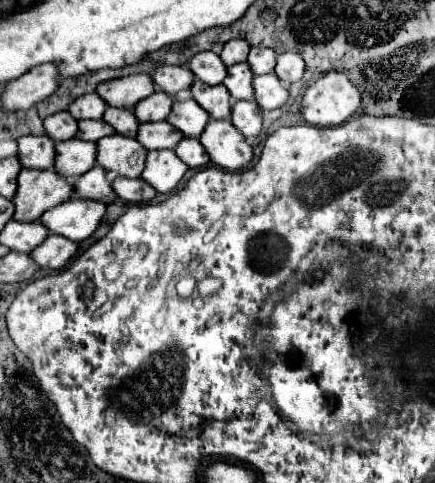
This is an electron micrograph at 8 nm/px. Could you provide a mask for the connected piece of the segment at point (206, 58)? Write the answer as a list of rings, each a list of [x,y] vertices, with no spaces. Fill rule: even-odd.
[[[211,50],[195,54],[195,56],[191,58],[191,62],[189,62],[189,70],[191,70],[201,82],[205,82],[205,84],[209,84],[209,86],[221,84],[223,78],[225,78],[225,74],[227,74],[227,68],[223,66],[221,58],[219,58],[215,52],[211,52]]]

